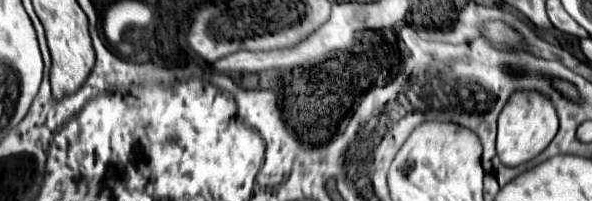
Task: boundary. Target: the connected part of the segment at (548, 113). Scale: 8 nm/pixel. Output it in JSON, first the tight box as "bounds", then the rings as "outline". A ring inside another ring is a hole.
{"bounds":[496,93,558,167],"outline":[[[514,93],[498,117],[498,139],[496,139],[498,157],[506,167],[522,165],[540,155],[550,145],[556,133],[558,133],[556,109],[544,95]]]}

